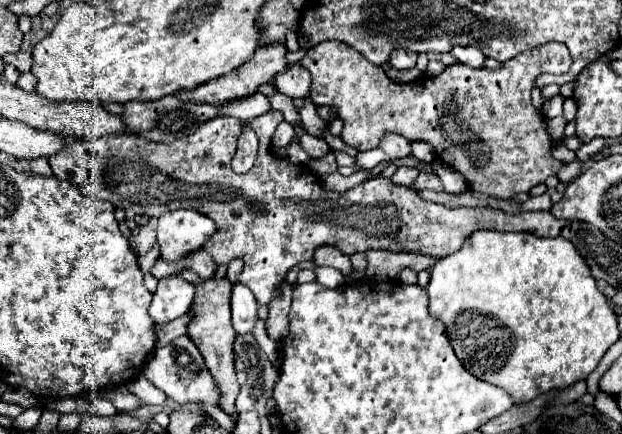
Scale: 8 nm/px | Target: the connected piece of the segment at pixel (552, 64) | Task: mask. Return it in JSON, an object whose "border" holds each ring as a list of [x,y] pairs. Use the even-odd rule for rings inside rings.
{"border":[[[323,41],[301,59],[301,67],[311,73],[311,101],[315,105],[331,105],[343,119],[345,127],[341,139],[359,149],[375,149],[387,131],[395,131],[411,141],[425,141],[441,153],[441,159],[457,169],[473,191],[511,199],[517,193],[527,193],[531,187],[543,183],[547,177],[557,175],[563,163],[551,155],[551,139],[547,135],[545,117],[531,105],[531,89],[541,73],[563,75],[571,67],[569,49],[561,43],[549,43],[537,47],[535,51],[519,53],[517,57],[503,63],[501,69],[469,69],[467,65],[453,63],[447,65],[439,77],[425,77],[413,83],[391,81],[385,71],[369,63],[361,53],[341,41]]]}

